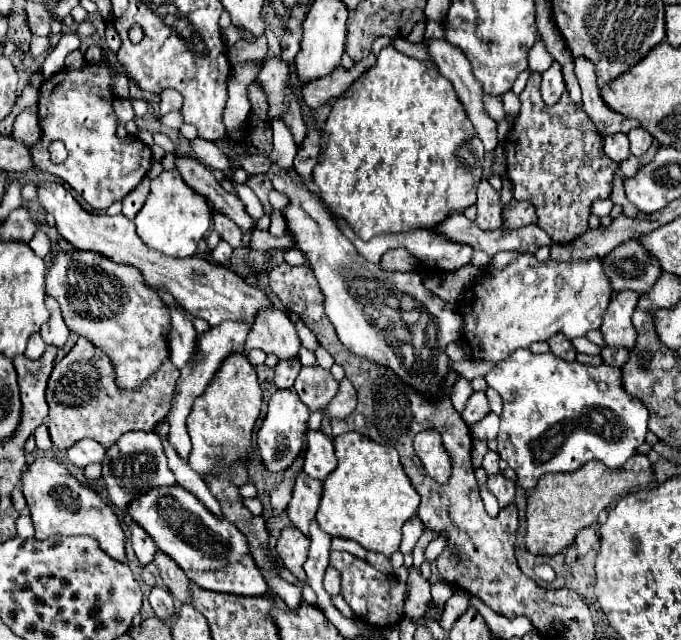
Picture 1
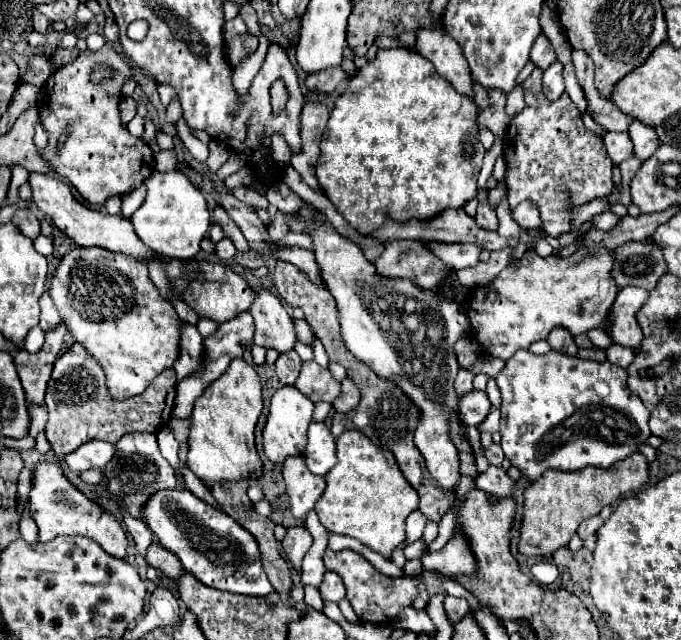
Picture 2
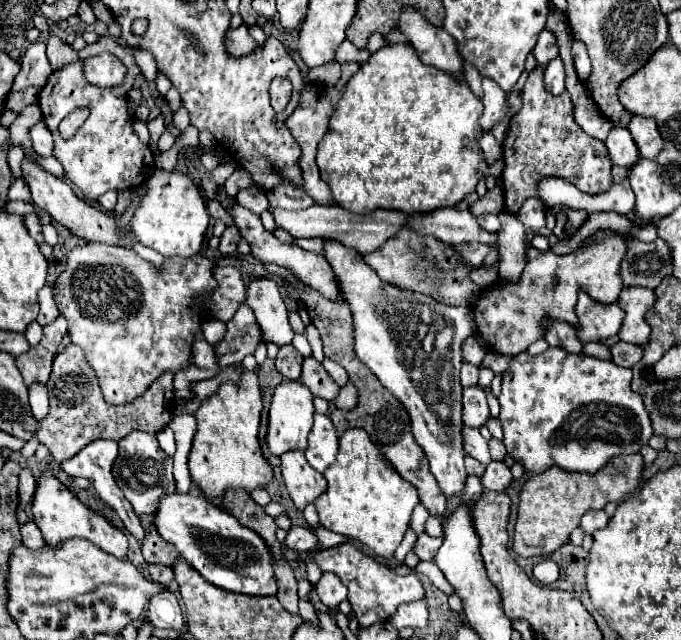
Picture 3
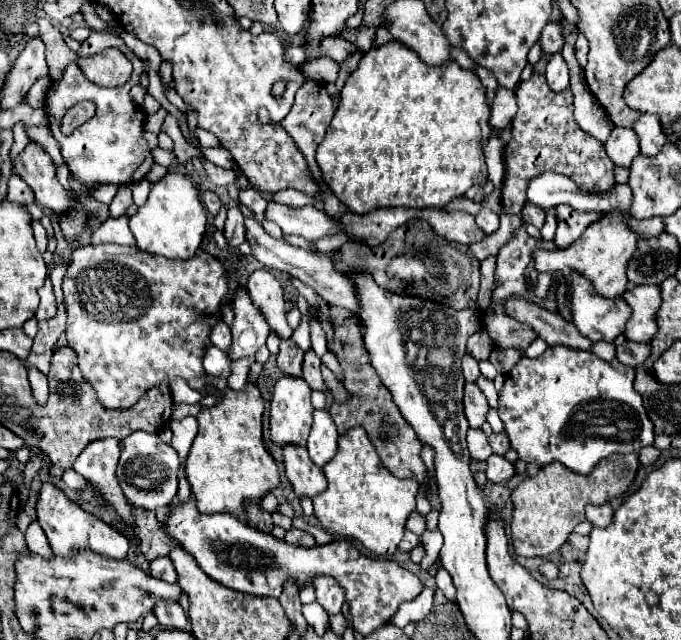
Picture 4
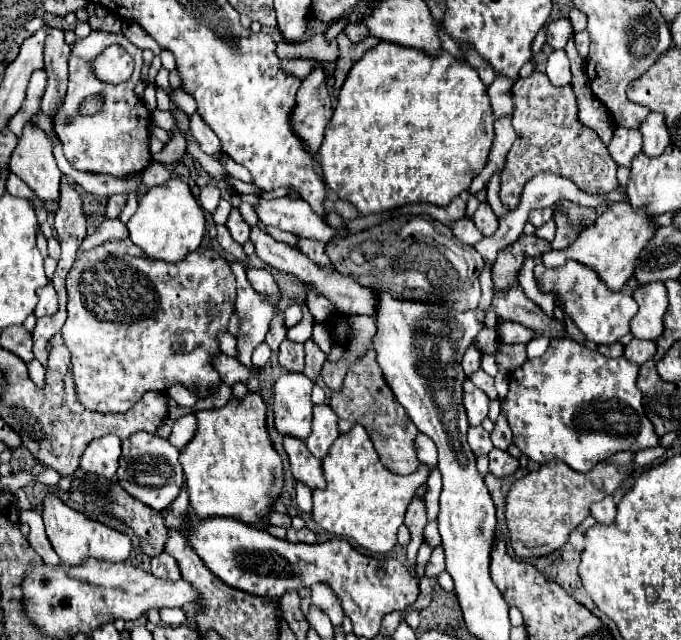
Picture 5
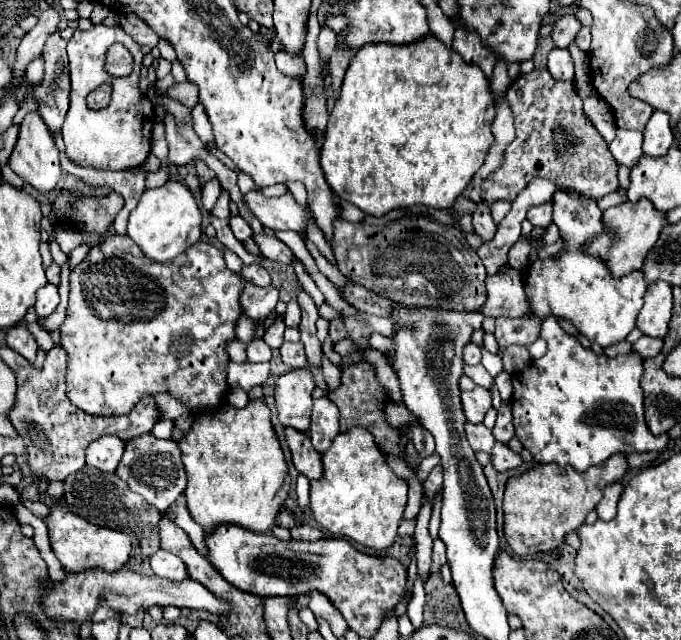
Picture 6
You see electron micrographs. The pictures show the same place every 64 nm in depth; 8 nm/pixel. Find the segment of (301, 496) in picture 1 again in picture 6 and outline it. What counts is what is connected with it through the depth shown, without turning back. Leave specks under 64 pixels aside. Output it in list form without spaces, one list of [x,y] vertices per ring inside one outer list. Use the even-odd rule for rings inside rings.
[[[286,428],[286,438],[296,470],[310,480],[322,478],[322,456],[316,452],[316,448],[312,448],[308,434],[296,432],[296,428]]]

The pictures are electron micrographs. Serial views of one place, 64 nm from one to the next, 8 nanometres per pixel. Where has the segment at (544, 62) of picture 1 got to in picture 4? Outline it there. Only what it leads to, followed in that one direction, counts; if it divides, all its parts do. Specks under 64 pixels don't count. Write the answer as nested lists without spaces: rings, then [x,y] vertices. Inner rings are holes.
[[[548,22],[540,34],[540,40],[542,40],[542,50],[546,54],[554,54],[554,52],[560,52],[562,50],[562,44],[564,44],[564,36],[562,36],[562,28],[560,28],[560,22]]]

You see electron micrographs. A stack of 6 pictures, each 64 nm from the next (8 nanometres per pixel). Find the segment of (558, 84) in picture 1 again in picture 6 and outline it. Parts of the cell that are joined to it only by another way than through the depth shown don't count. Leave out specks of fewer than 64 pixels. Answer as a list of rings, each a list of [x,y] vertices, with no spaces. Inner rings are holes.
[[[554,48],[548,54],[548,70],[556,80],[572,80],[574,78],[574,64],[568,48]]]

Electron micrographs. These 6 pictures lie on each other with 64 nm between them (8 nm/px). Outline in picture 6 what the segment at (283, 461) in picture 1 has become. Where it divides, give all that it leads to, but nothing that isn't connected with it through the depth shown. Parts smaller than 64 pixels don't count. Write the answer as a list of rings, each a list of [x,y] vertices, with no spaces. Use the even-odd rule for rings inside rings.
[[[298,368],[282,374],[276,380],[276,406],[278,418],[284,426],[306,432],[312,414],[312,390],[316,388],[314,376],[308,368]]]

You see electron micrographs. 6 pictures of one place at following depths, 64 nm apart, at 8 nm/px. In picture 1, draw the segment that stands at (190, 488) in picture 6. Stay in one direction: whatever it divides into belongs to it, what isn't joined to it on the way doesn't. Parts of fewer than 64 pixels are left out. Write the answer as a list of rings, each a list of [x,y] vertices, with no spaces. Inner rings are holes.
[[[244,354],[228,356],[204,394],[194,400],[188,416],[188,434],[192,438],[192,452],[188,456],[190,468],[204,478],[208,472],[232,468],[232,460],[246,462],[252,456],[252,428],[260,416],[260,406],[262,390],[254,366]]]

